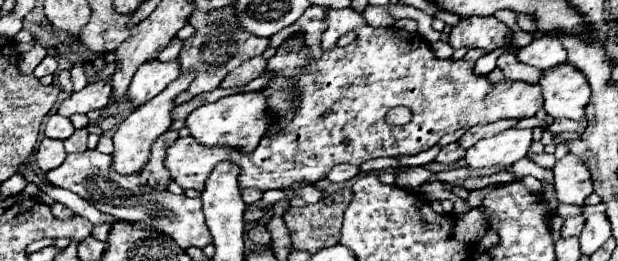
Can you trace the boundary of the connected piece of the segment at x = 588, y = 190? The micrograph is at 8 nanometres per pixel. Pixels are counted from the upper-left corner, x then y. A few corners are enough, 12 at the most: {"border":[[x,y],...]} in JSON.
{"border":[[571,153],[553,167],[557,199],[581,207],[593,193],[585,163]]}

